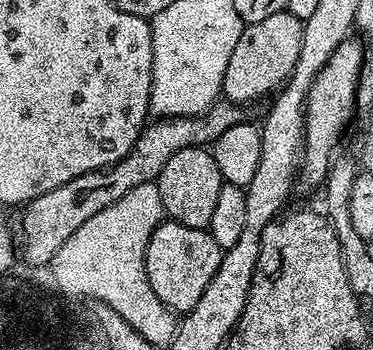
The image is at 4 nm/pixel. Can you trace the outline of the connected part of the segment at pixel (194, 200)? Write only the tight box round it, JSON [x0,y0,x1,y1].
[156,146,223,230]

